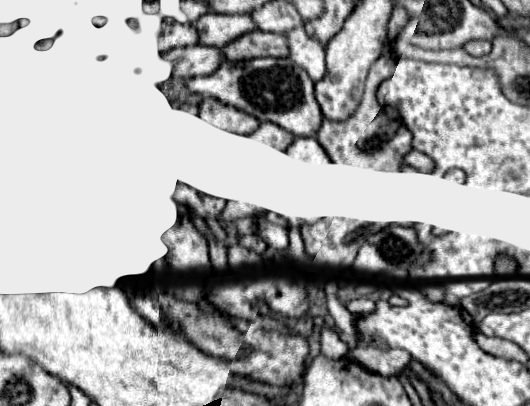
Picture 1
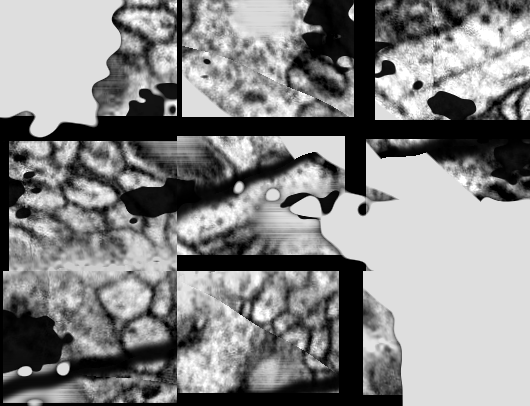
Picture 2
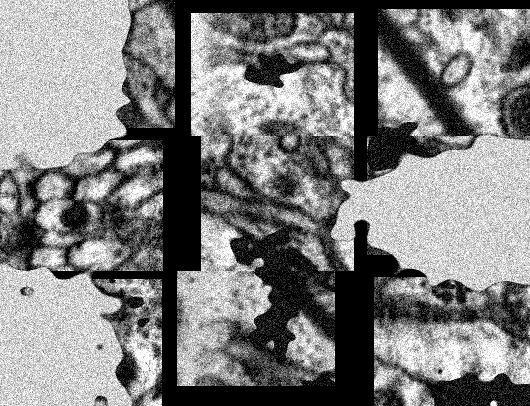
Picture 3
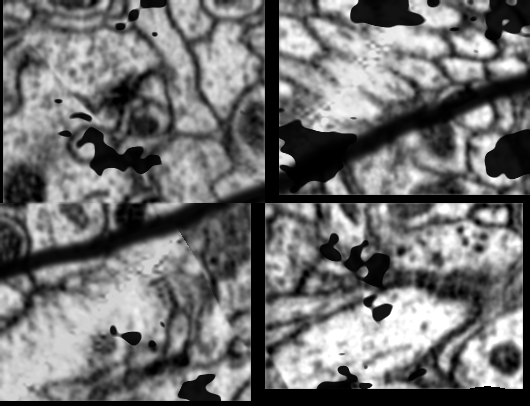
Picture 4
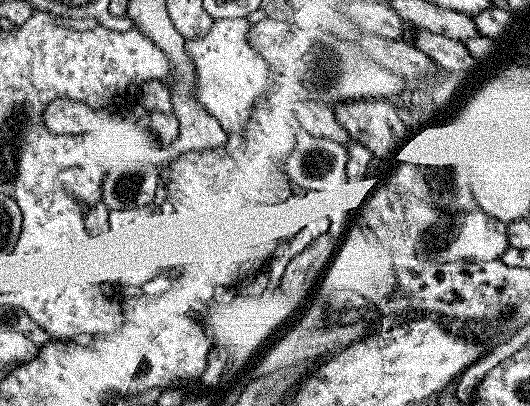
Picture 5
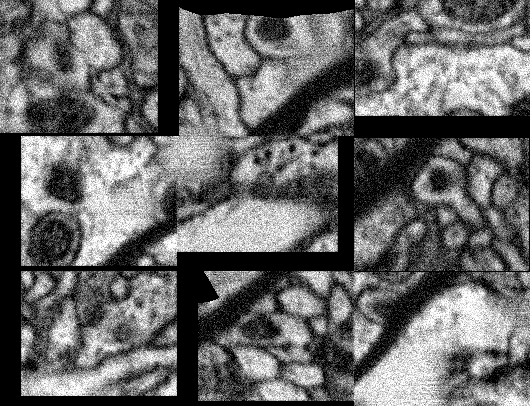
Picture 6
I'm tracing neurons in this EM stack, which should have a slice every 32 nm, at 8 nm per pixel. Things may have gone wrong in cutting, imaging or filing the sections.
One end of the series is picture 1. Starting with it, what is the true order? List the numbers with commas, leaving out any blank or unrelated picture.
1, 2, 3, 6, 4, 5

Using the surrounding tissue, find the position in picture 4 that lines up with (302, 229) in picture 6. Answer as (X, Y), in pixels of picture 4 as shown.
(471, 314)

